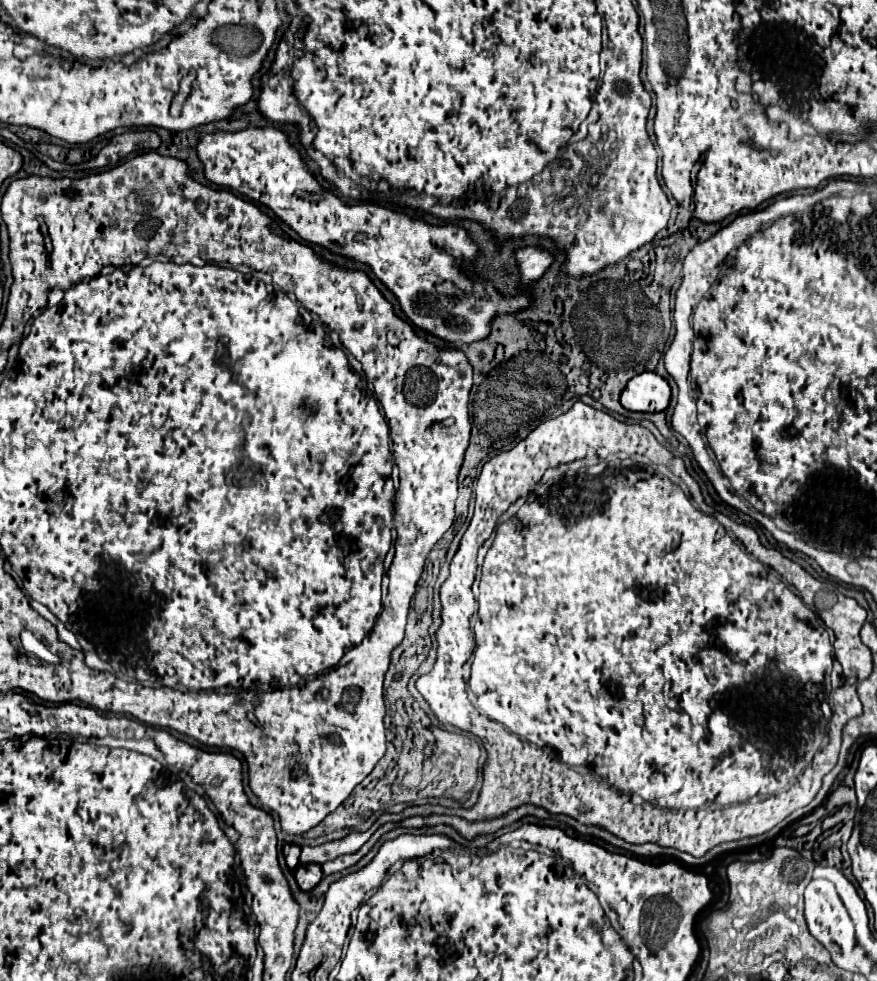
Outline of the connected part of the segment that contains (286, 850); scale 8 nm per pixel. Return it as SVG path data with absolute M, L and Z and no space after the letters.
M286 844L284 848L282 848L282 854L284 854L284 858L286 858L286 866L290 868L290 870L296 870L296 866L300 864L300 848L298 846L294 846L294 844Z

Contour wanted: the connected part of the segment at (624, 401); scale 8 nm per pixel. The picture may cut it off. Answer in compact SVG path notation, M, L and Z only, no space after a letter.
M642 372L628 380L620 404L630 412L662 412L670 402L670 386L656 372Z

